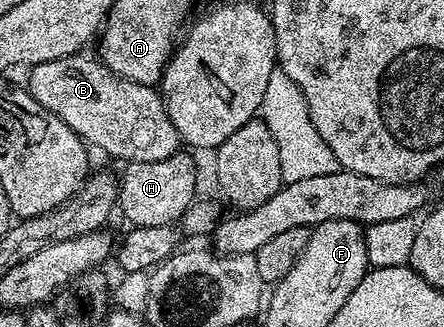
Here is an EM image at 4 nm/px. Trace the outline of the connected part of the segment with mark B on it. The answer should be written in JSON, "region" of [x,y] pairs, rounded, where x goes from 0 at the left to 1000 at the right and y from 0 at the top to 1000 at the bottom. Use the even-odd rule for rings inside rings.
{"region":[[[194,156],[164,162],[144,180],[117,180],[117,193],[65,202],[68,297],[81,303],[81,315],[99,327],[115,361],[144,373],[196,446],[223,443],[243,477],[277,480],[277,495],[351,498],[403,465],[405,422],[363,281],[345,260],[318,260],[261,229],[218,171],[200,174],[198,165]]]}

